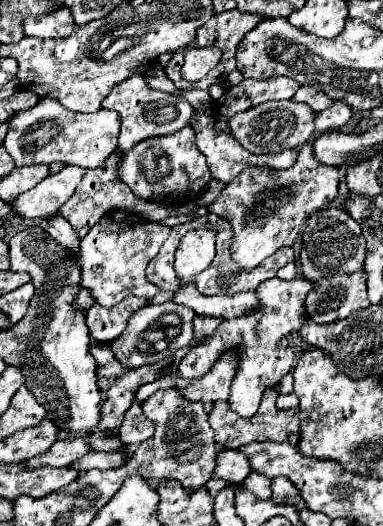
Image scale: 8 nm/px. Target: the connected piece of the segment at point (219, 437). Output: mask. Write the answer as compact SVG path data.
M272 389L272 391L266 391L262 395L262 403L260 403L260 409L254 417L250 419L242 419L240 415L236 415L226 401L220 401L220 403L214 403L214 409L212 413L208 415L210 419L210 427L214 429L214 441L220 445L220 447L226 447L226 449L240 449L244 443L252 443L252 441L286 441L288 433L296 433L298 431L298 413L296 411L280 411L276 407L276 397L278 393Z

